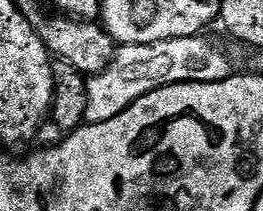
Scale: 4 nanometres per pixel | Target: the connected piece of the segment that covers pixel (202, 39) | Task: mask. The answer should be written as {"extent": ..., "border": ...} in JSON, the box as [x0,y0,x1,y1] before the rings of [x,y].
{"extent":[86,36,231,126],"border":[[[206,36],[168,39],[143,46],[122,46],[107,70],[93,75],[87,81],[86,122],[95,126],[120,116],[129,103],[149,90],[175,86],[181,82],[222,82],[231,74],[229,56],[220,47],[213,46]]]}

